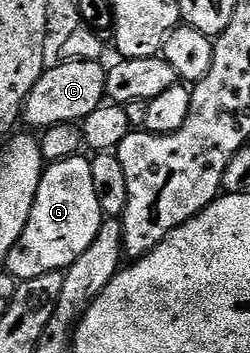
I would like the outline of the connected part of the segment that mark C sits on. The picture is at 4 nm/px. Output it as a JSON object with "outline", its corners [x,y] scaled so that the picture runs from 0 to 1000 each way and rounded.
{"outline":[[[252,170],[240,184],[180,198],[144,246],[128,246],[128,258],[104,275],[96,343],[124,354],[124,368],[152,365],[136,371],[320,348],[416,295],[424,198],[428,187],[404,170]]]}

